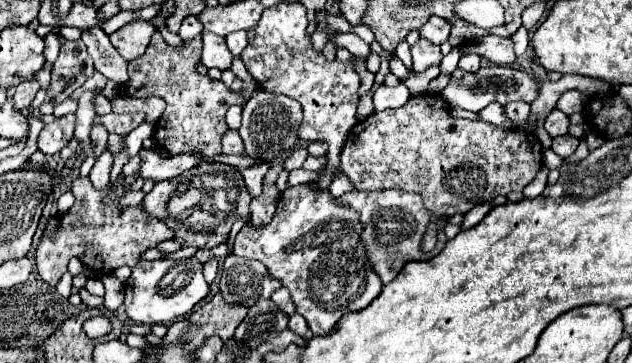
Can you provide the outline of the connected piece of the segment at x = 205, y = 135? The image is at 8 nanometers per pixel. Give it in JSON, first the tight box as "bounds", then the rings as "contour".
{"bounds":[121,32,245,156],"contour":[[[159,32],[153,34],[147,52],[129,62],[131,82],[121,88],[127,96],[159,96],[167,102],[163,118],[155,124],[155,138],[161,148],[171,156],[183,152],[201,152],[203,156],[215,156],[221,152],[221,138],[229,130],[225,124],[225,112],[229,106],[237,103],[245,105],[242,89],[232,92],[219,80],[213,82],[209,76],[197,72],[201,60],[201,36],[185,40],[181,48],[169,46]]]}

